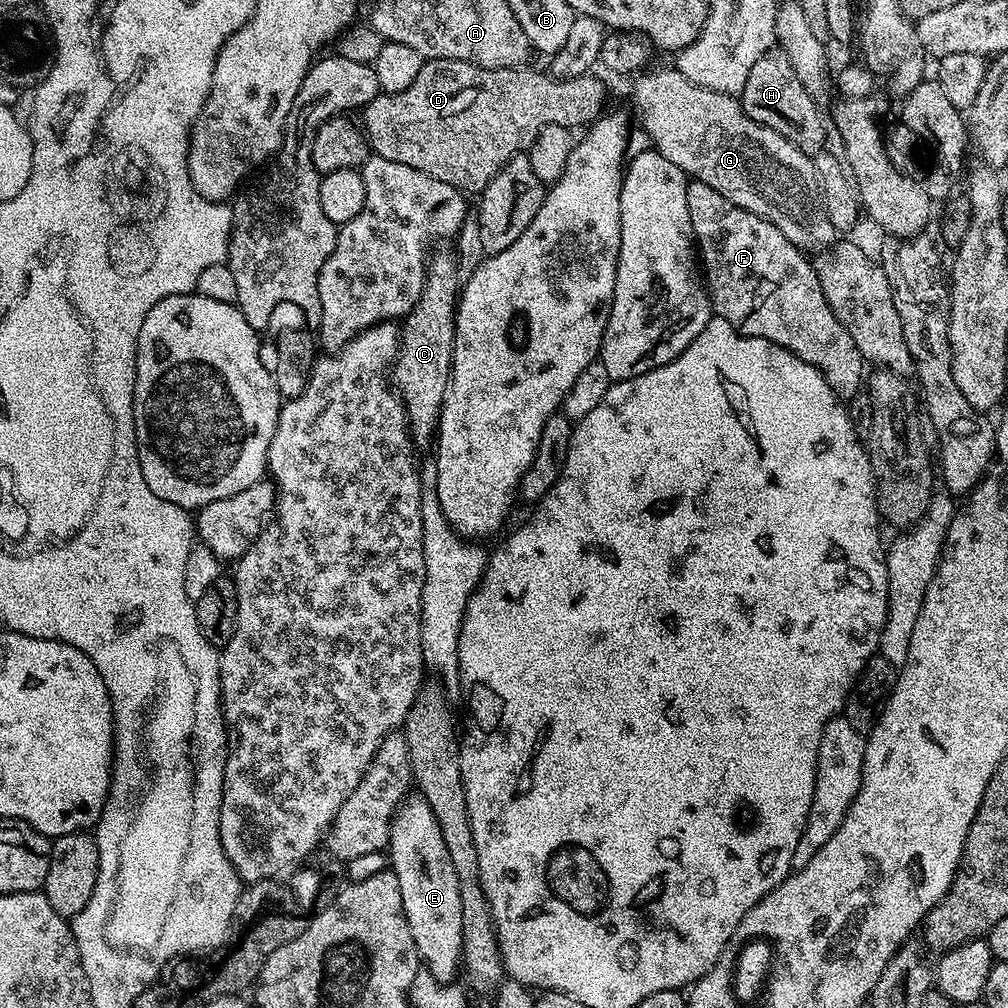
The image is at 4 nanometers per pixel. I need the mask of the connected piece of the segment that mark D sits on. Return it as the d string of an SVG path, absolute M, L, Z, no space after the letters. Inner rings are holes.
M460 59L425 61L417 78L414 78L414 82L406 90L381 93L364 106L360 124L369 149L387 161L421 170L465 194L479 194L510 157L528 150L546 125L560 125L576 130L578 126L589 125L603 111L606 86L595 73L563 80L549 73L542 74L530 69L526 66L486 68L462 62Z

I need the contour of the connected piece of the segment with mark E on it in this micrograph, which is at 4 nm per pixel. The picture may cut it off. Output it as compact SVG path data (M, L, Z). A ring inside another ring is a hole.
M418 794L405 796L392 818L386 851L390 857L390 871L398 878L398 890L402 890L402 910L416 943L416 952L436 980L451 984L457 979L456 968L458 972L464 955L462 898L458 898L454 862L450 862L438 818L434 818L434 810L430 810L426 798Z

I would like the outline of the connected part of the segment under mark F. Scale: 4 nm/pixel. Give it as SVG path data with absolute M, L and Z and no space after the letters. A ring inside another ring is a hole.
M689 179L686 207L690 209L690 226L702 261L702 272L706 277L713 313L726 318L726 322L730 322L730 326L737 328L743 336L768 340L775 347L790 350L792 355L802 358L802 362L810 362L812 369L826 378L837 396L851 398L857 395L866 376L866 361L858 346L854 346L854 338L850 338L846 326L842 326L834 310L830 310L830 302L826 302L826 294L822 294L813 261L795 248L786 234L778 230L778 226L722 198L722 194L706 186L706 182Z

